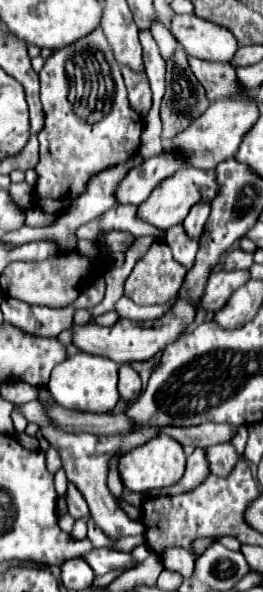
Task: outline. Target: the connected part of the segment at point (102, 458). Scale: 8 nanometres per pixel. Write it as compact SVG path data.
M30 401L18 407L22 411L22 415L26 417L28 423L36 423L44 435L44 439L50 443L50 447L54 447L60 453L62 459L62 467L68 475L68 481L72 481L80 493L84 495L84 499L88 501L90 507L90 517L94 519L94 523L110 537L110 539L118 539L124 535L142 535L144 533L144 525L132 521L126 511L120 507L118 497L114 497L106 485L106 475L108 475L108 459L116 453L128 453L134 445L142 445L146 443L146 439L154 437L156 433L130 433L130 435L122 435L122 437L94 437L88 433L64 433L58 425L54 425L50 421L50 417L46 415L44 407L38 401Z

